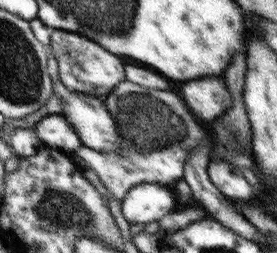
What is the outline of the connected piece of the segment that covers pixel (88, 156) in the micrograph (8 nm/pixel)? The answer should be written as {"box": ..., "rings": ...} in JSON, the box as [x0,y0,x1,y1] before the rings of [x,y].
{"box":[69,80,211,202],"rings":[[[125,80],[101,100],[117,123],[121,149],[113,153],[99,153],[83,146],[69,155],[85,161],[99,176],[109,194],[120,202],[131,188],[141,183],[172,187],[184,177],[185,163],[191,151],[195,151],[201,141],[211,141],[209,133],[199,125],[199,119],[188,110],[179,93],[147,89]]]}

